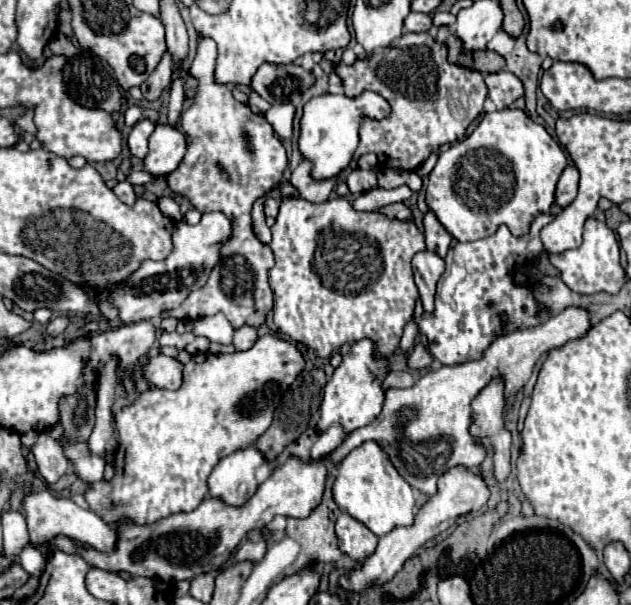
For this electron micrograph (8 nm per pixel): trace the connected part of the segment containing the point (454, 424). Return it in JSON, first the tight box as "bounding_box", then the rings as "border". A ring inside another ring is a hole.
{"bounding_box":[333,307,591,495],"border":[[[567,307],[567,311],[561,311],[559,315],[549,317],[547,321],[543,321],[537,327],[527,327],[527,329],[515,329],[507,335],[497,337],[491,347],[483,353],[483,357],[479,361],[469,361],[463,365],[443,365],[435,371],[429,371],[427,375],[419,377],[419,381],[409,387],[409,389],[387,389],[385,393],[385,403],[383,403],[383,411],[379,415],[379,419],[371,421],[367,427],[361,427],[359,431],[353,431],[347,441],[335,451],[333,459],[339,463],[351,449],[359,447],[363,441],[377,441],[391,457],[395,469],[399,471],[399,475],[411,485],[421,489],[425,495],[433,495],[437,491],[437,479],[451,467],[455,465],[465,465],[465,467],[477,467],[483,463],[487,449],[471,435],[471,403],[475,399],[475,395],[479,395],[479,391],[483,391],[483,387],[487,387],[487,383],[491,383],[493,379],[501,379],[503,383],[503,391],[505,391],[505,405],[507,409],[511,409],[515,395],[523,389],[523,385],[529,381],[533,367],[537,363],[537,359],[541,357],[541,353],[547,353],[549,349],[567,343],[569,339],[577,339],[581,335],[587,333],[587,329],[591,327],[589,323],[587,311],[583,311],[583,307]]]}

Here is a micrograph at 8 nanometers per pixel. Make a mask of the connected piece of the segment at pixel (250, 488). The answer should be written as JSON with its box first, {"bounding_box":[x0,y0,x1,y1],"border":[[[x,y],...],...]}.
{"bounding_box":[209,445,263,507],"border":[[[255,445],[223,457],[209,475],[209,497],[223,499],[231,507],[241,507],[257,491],[255,469],[263,461]]]}

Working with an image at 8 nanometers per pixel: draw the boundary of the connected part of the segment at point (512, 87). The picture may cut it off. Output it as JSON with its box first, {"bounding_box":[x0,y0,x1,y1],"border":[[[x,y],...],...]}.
{"bounding_box":[483,71,523,109],"border":[[[497,71],[491,75],[483,75],[489,87],[489,99],[497,105],[497,109],[509,107],[517,97],[523,95],[521,81],[509,71]]]}

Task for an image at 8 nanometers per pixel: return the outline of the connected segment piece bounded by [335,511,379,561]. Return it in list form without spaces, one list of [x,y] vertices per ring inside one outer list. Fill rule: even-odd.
[[[341,511],[335,531],[341,537],[341,551],[347,553],[355,561],[361,561],[367,555],[371,555],[379,541],[377,535],[371,535],[371,531],[367,531],[363,523],[347,515],[347,511]]]

